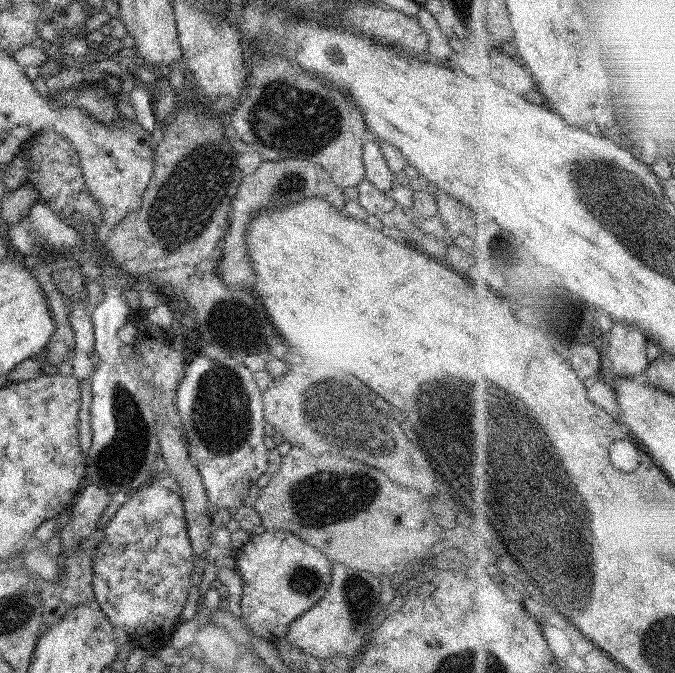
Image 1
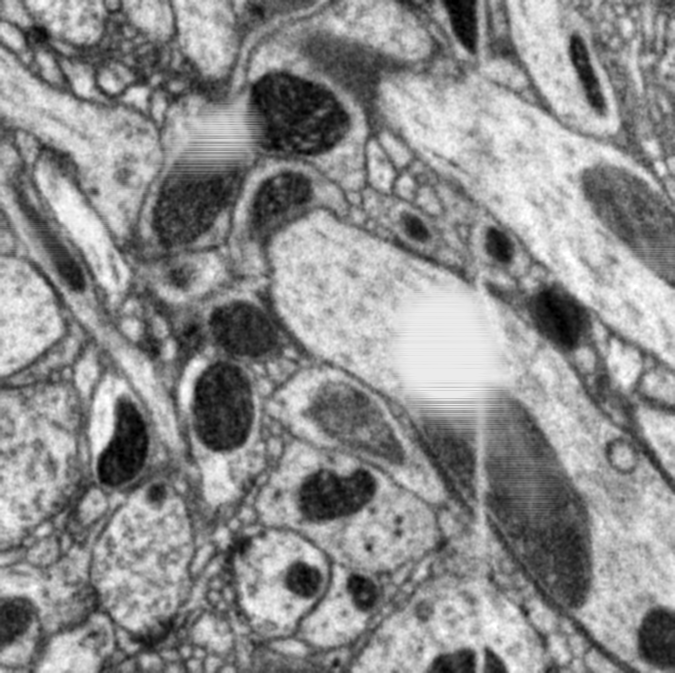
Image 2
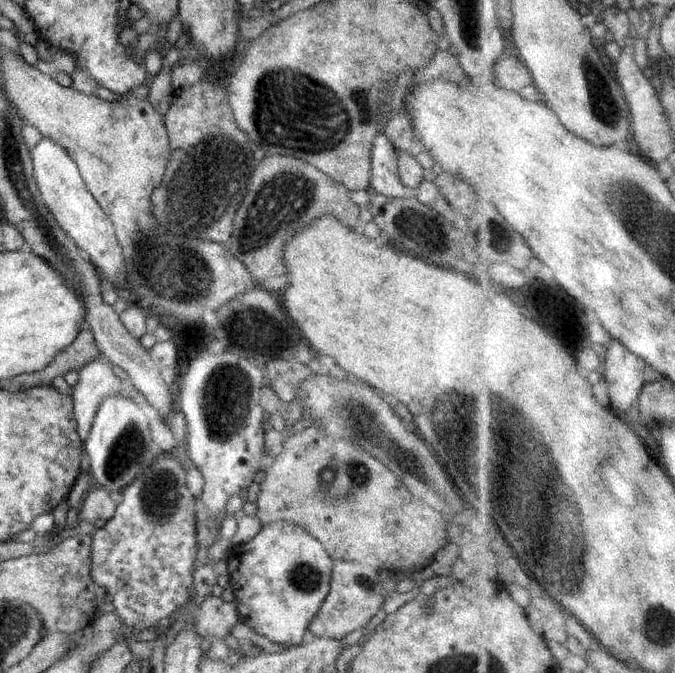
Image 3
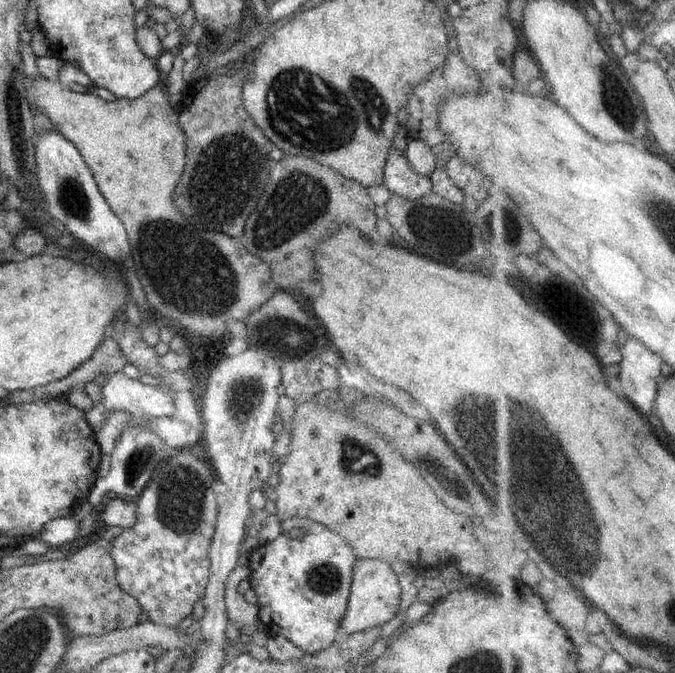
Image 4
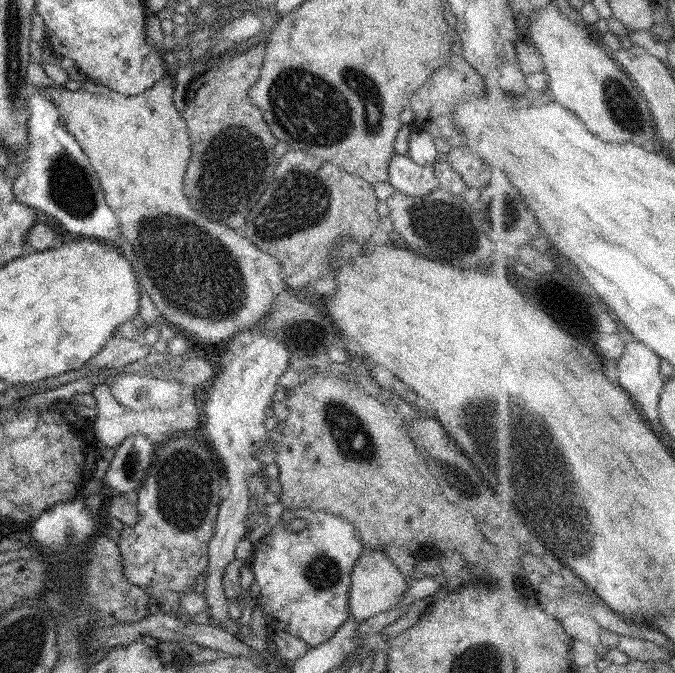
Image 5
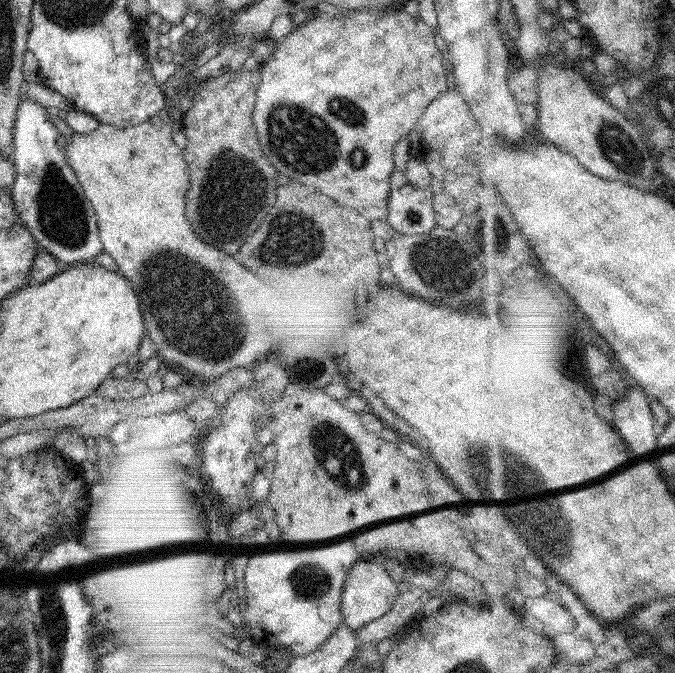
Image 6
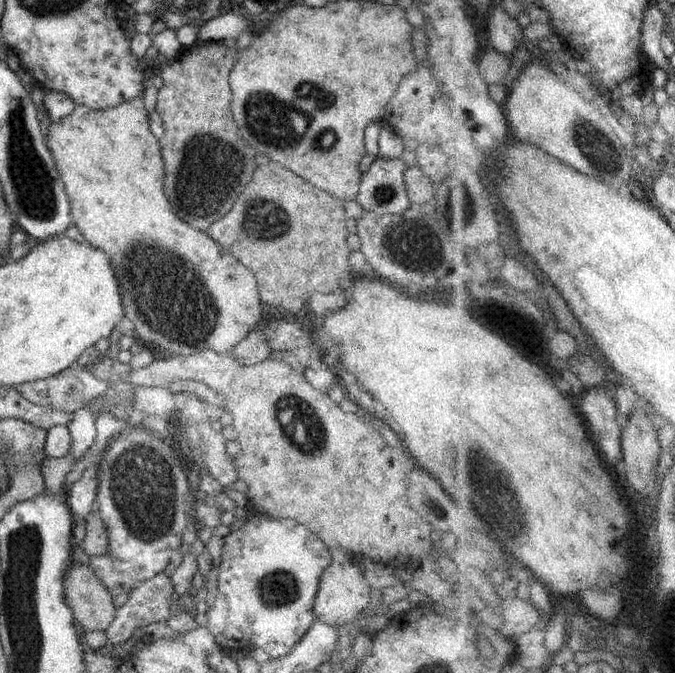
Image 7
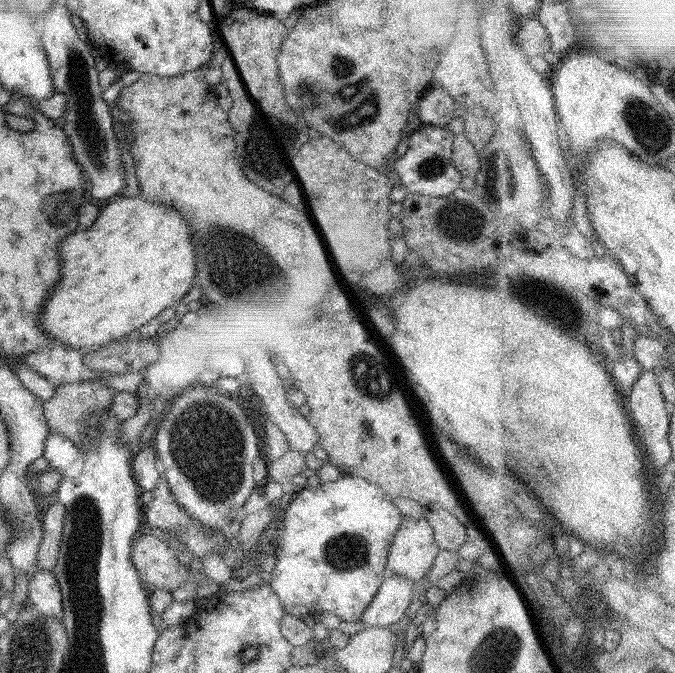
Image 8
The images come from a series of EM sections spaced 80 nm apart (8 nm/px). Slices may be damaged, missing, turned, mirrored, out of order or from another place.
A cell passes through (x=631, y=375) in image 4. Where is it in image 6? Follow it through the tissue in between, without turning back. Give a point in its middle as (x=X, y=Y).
(x=634, y=418)

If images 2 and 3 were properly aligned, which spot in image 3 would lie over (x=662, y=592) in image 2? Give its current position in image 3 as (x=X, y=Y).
(x=665, y=591)

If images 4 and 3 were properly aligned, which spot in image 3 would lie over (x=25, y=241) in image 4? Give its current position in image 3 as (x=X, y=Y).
(x=11, y=233)

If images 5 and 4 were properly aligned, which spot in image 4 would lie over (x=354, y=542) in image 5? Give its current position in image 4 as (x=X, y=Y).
(x=353, y=547)

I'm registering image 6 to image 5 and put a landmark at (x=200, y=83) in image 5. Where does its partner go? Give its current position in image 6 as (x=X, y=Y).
(x=191, y=112)

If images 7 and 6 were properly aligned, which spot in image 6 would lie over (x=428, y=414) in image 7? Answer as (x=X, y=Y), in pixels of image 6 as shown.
(x=462, y=433)

